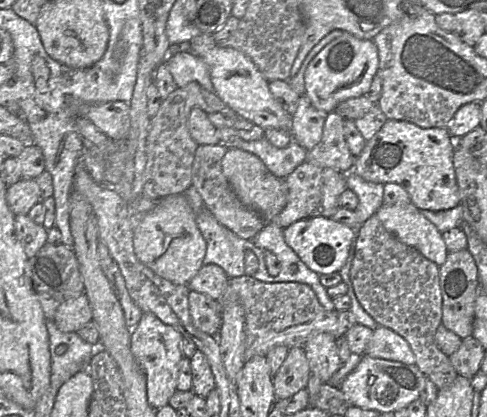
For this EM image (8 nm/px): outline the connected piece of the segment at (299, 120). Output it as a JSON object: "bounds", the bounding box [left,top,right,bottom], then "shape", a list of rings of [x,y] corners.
{"bounds":[292,95,326,150],"shape":[[[301,95],[292,117],[292,140],[307,150],[315,147],[321,140],[326,113],[318,110],[309,97]]]}

